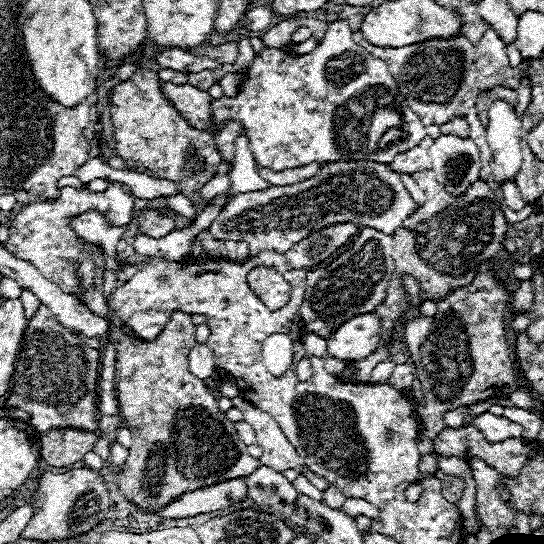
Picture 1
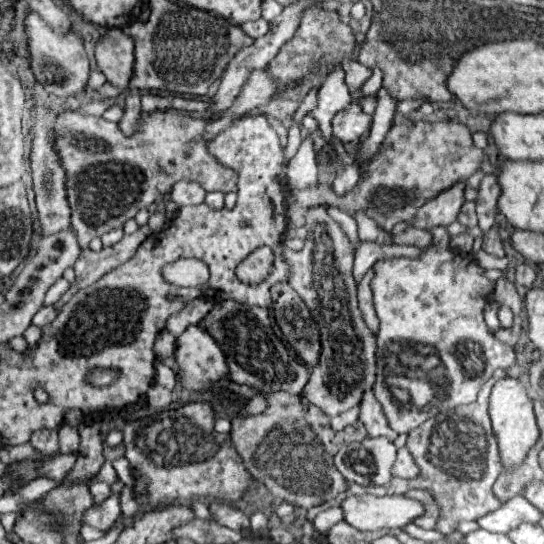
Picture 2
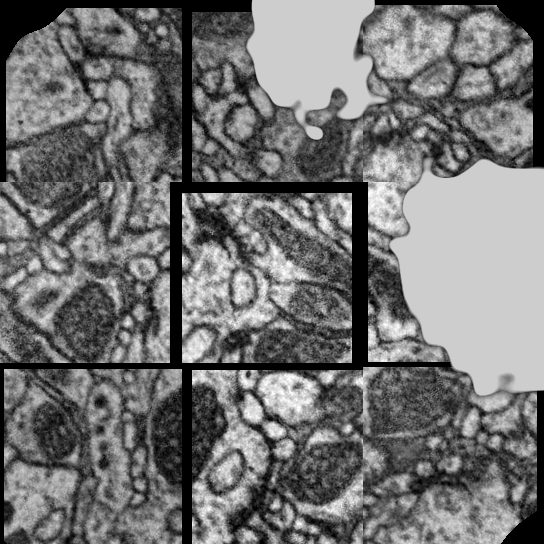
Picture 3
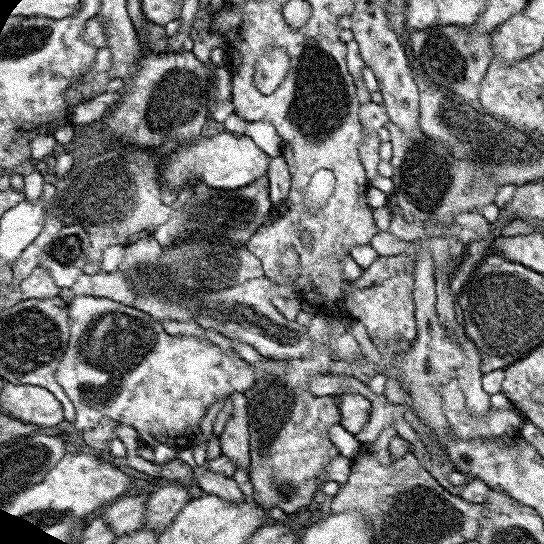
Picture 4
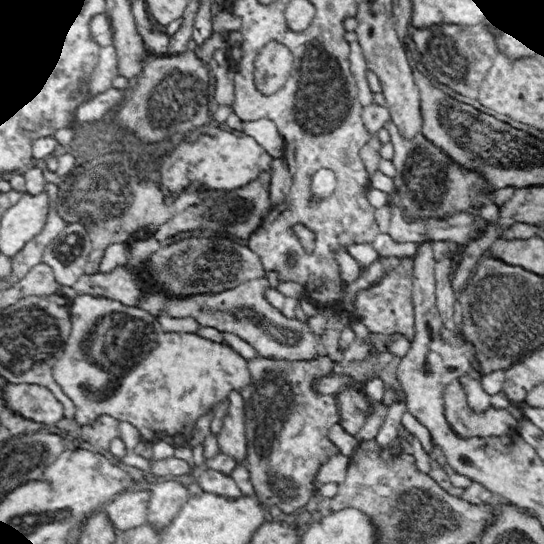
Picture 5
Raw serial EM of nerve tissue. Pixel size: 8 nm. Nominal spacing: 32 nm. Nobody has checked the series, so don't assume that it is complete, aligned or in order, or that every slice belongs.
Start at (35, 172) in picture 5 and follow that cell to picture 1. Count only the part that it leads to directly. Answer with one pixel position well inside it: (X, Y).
(514, 199)

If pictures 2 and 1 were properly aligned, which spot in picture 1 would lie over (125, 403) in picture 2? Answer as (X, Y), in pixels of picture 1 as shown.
(413, 410)

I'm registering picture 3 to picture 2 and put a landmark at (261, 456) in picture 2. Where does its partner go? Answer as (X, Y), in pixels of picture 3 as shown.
(380, 419)

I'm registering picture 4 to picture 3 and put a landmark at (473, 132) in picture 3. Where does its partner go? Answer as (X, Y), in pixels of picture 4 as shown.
(109, 470)

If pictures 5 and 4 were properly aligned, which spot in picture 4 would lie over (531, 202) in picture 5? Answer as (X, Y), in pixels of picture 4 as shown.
(530, 200)

